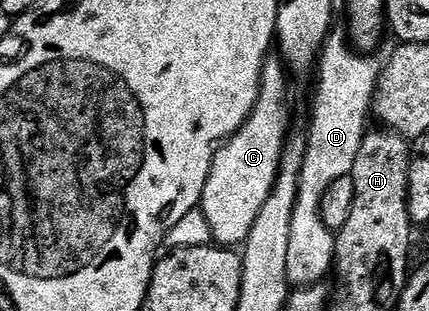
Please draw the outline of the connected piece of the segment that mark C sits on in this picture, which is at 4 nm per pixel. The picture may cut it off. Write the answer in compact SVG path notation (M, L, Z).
M269 59L265 62L261 72L261 94L251 115L245 120L245 126L214 152L209 178L201 196L199 208L203 211L203 215L207 215L207 223L211 223L211 235L214 242L221 247L244 246L247 235L251 235L251 227L255 223L255 218L259 216L259 211L263 211L263 203L267 203L267 195L271 195L271 191L275 187L285 142L291 136L291 130L289 130L289 81L285 78L287 69L280 60L277 60L278 62L273 60Z

